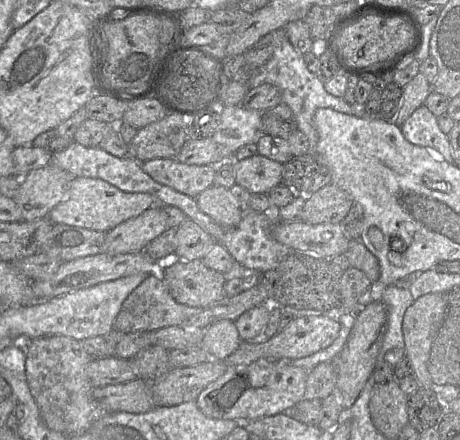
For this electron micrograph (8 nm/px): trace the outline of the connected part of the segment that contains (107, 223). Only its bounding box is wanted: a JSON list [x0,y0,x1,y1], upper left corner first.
[48,177,157,232]

